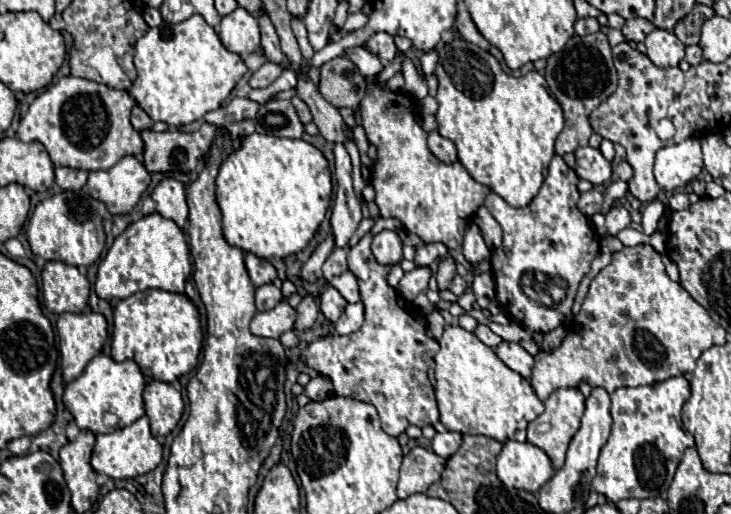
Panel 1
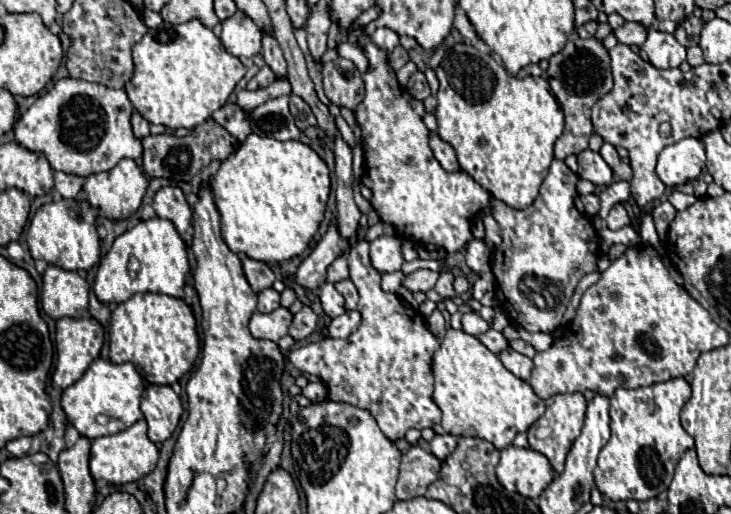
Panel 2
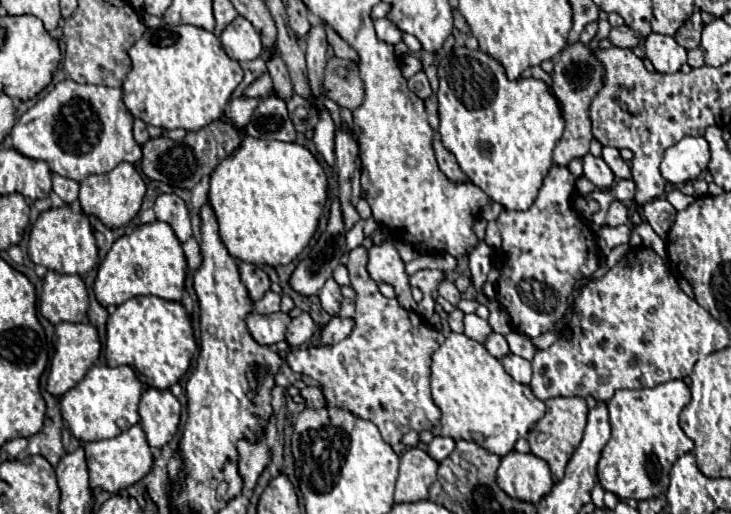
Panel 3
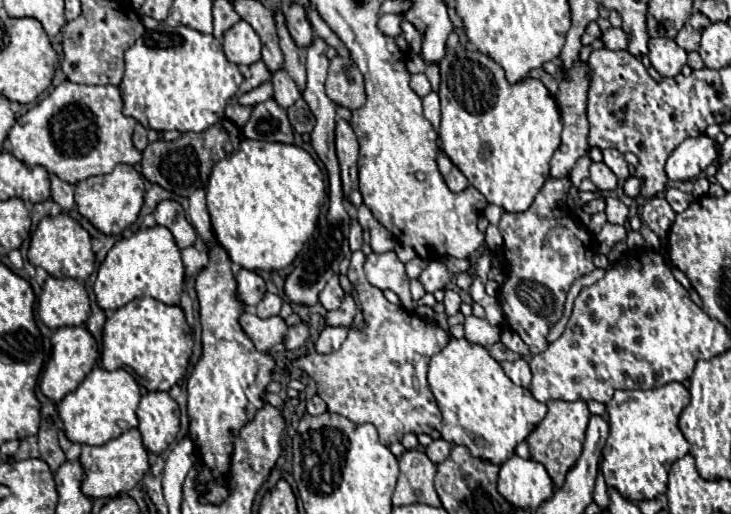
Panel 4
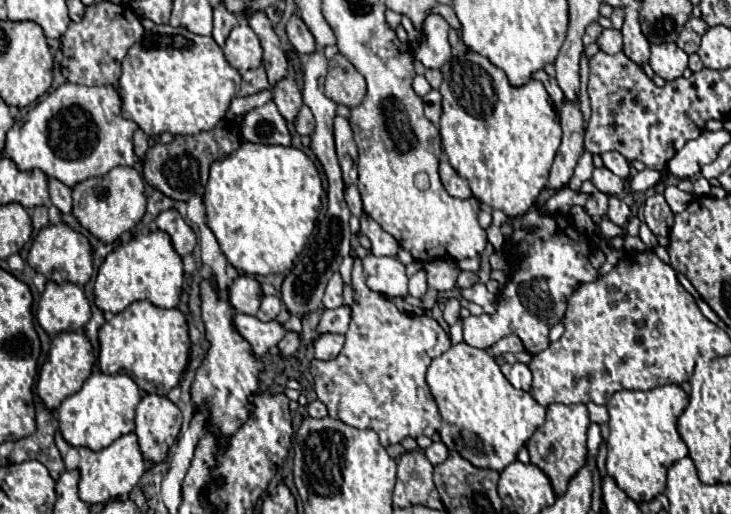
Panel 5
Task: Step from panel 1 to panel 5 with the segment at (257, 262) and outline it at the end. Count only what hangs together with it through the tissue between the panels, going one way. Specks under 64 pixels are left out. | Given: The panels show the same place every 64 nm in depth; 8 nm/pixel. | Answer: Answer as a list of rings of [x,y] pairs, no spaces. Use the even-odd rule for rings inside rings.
[[[238,276],[230,288],[230,304],[236,312],[256,316],[262,300],[260,284],[250,276]]]

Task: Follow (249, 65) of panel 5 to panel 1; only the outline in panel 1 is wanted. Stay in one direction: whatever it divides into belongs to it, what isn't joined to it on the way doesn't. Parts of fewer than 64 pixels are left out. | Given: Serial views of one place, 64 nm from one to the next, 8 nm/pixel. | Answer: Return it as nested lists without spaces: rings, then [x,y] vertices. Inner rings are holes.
[[[236,8],[236,12],[222,18],[218,36],[230,52],[240,56],[252,54],[260,48],[258,20],[250,16],[244,8]]]

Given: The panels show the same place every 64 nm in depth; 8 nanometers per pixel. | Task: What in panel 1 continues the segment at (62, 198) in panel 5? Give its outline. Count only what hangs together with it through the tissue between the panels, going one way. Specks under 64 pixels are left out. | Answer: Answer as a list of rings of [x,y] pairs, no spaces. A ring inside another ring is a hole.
[[[56,168],[56,184],[62,190],[72,190],[78,192],[84,184],[86,184],[88,174],[80,172],[80,170],[72,170],[72,168]]]

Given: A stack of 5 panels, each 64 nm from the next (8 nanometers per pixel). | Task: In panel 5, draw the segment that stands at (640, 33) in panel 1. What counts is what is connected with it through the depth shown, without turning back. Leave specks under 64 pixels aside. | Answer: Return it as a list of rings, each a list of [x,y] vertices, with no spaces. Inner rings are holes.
[[[608,28],[600,34],[600,38],[596,40],[598,48],[606,54],[618,54],[622,50],[622,34],[620,30],[614,30],[614,28]]]

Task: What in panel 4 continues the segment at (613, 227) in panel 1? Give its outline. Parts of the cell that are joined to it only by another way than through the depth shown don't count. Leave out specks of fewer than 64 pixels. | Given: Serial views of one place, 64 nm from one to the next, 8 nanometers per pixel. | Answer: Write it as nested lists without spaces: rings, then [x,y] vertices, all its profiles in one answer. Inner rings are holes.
[[[608,196],[606,198],[606,216],[608,216],[608,222],[612,222],[612,224],[626,224],[628,222],[628,208],[618,198]]]

